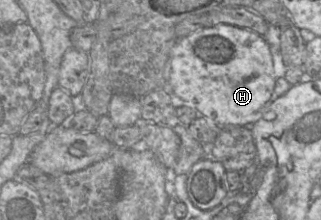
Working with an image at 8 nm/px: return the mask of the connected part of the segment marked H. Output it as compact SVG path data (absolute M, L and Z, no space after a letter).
M227 24L203 28L178 43L171 51L168 80L166 85L175 99L194 108L202 117L212 120L217 126L250 127L270 105L276 77L270 48L263 36L248 29Z

